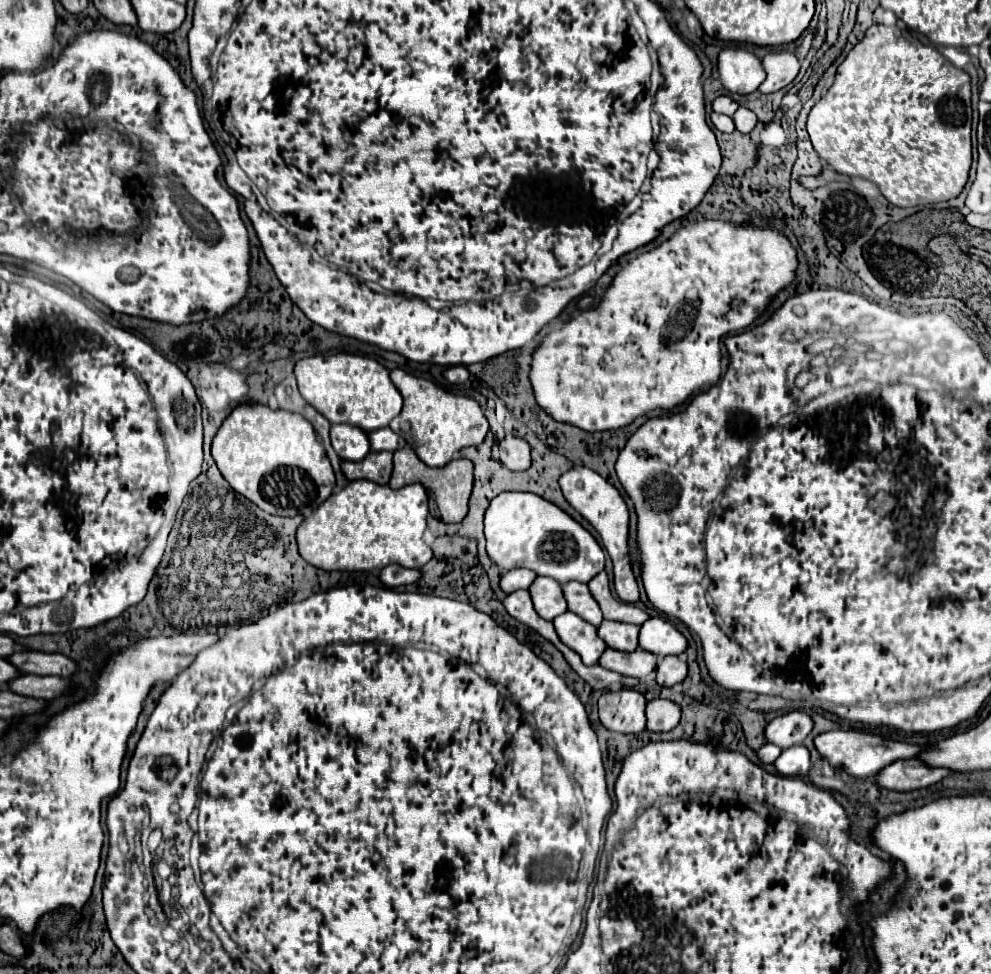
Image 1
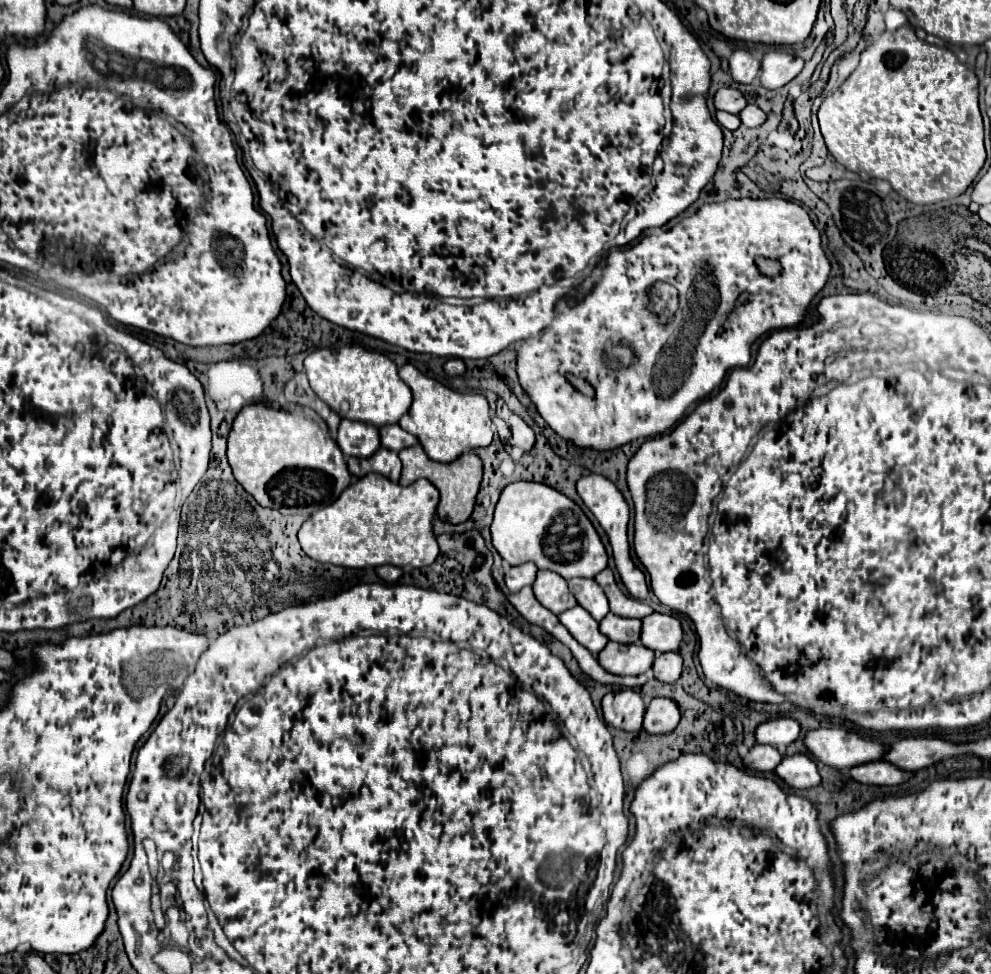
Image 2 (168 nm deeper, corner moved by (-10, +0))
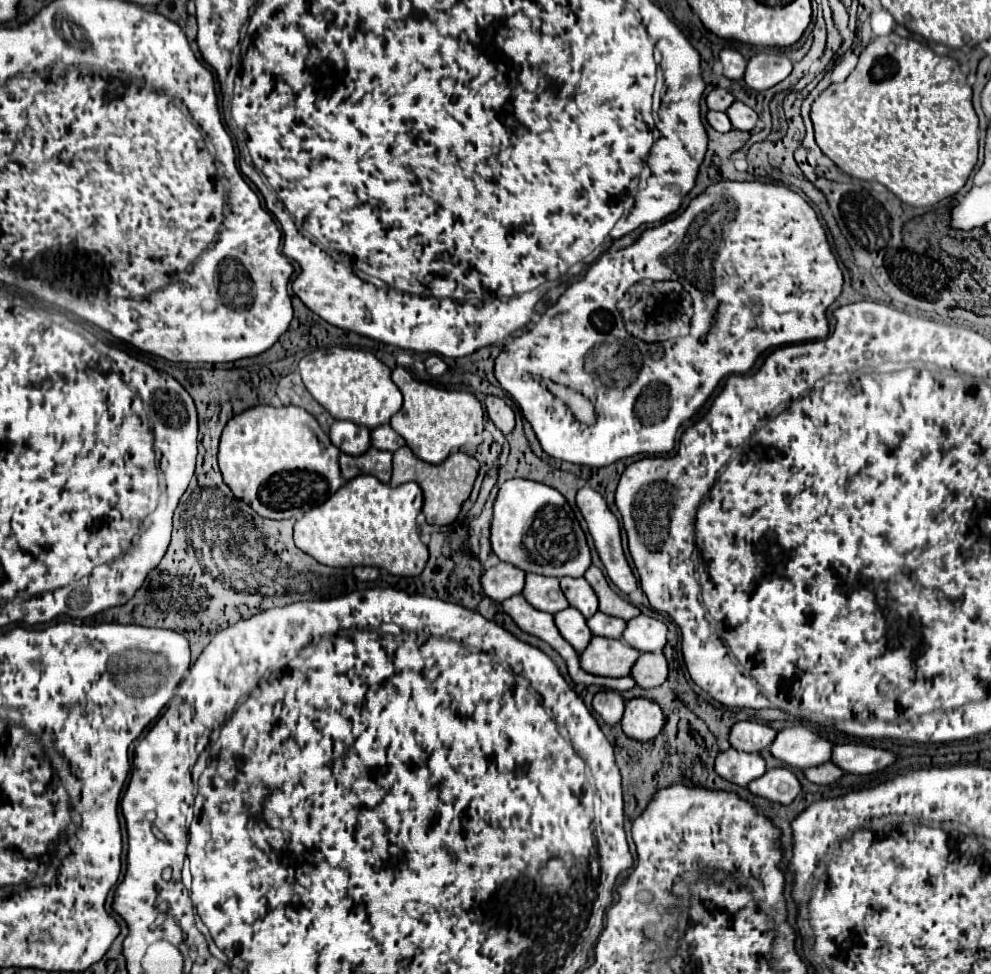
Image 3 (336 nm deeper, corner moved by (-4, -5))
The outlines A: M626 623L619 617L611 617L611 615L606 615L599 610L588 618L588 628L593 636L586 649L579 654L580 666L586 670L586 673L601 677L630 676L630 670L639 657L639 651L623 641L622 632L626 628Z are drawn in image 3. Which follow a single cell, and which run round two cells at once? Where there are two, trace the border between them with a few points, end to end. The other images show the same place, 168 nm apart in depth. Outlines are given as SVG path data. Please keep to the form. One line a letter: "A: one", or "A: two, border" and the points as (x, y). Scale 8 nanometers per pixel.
A: two, border (593, 635), (607, 636), (621, 638)

